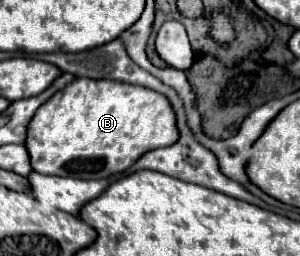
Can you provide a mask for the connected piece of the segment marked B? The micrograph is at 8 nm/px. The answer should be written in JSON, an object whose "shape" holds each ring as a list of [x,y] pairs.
{"shape":[[[76,78],[64,90],[58,90],[48,98],[28,124],[26,150],[30,156],[32,170],[40,174],[72,176],[72,178],[108,178],[112,174],[128,170],[146,150],[170,146],[178,140],[178,128],[170,102],[158,92],[146,90],[144,86],[114,82],[114,80],[90,80]]]}

